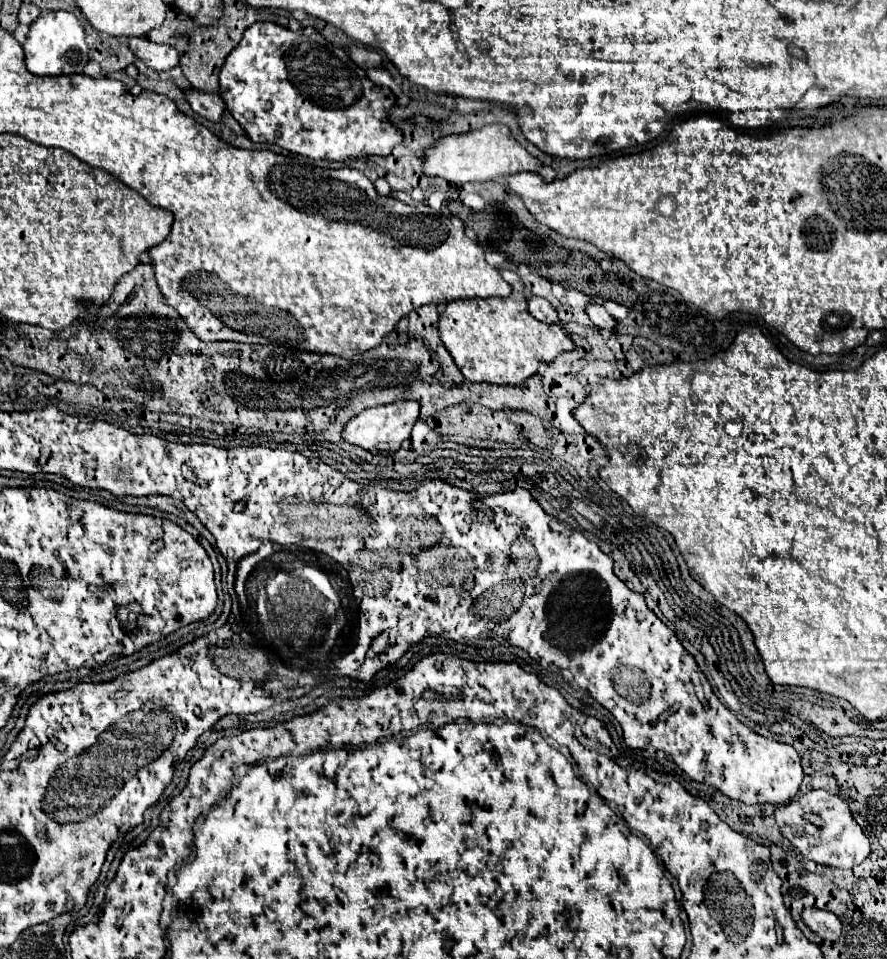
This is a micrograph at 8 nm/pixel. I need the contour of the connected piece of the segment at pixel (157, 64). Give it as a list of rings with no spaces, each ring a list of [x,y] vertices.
[[[131,37],[129,47],[135,53],[135,57],[145,61],[145,65],[155,71],[169,71],[179,65],[175,47],[169,47],[163,43],[153,43],[147,37]]]

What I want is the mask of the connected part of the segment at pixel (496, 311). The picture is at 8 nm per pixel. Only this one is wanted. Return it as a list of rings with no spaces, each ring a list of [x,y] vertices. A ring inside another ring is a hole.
[[[501,269],[505,279],[511,283],[513,293],[507,299],[459,299],[445,307],[439,319],[439,337],[445,349],[451,353],[453,361],[461,369],[463,377],[473,383],[495,383],[495,385],[521,385],[527,377],[535,375],[541,363],[551,363],[559,353],[571,351],[575,345],[557,325],[547,325],[529,315],[523,295],[523,281],[515,281],[513,271]]]

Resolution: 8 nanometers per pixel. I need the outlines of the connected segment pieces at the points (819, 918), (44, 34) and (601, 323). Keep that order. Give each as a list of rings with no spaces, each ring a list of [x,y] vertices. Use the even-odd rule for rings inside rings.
[[[805,909],[803,911],[803,923],[817,933],[821,939],[831,939],[835,941],[841,935],[841,921],[835,913],[823,911],[823,909]]]
[[[51,11],[51,13],[41,15],[31,25],[27,41],[23,43],[23,49],[25,49],[27,69],[39,77],[83,73],[83,67],[89,61],[89,47],[85,43],[85,31],[79,19],[69,11]]]
[[[593,303],[593,305],[587,307],[587,313],[589,313],[589,319],[593,321],[593,325],[597,329],[615,329],[615,325],[617,325],[617,321],[609,317],[609,313],[605,311],[603,305]]]

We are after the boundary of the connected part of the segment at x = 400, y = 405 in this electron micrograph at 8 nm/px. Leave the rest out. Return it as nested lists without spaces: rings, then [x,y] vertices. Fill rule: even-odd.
[[[395,401],[389,405],[365,409],[359,415],[355,415],[353,419],[349,419],[341,437],[343,437],[343,441],[347,441],[351,445],[359,445],[361,449],[391,455],[393,451],[397,451],[401,447],[403,441],[409,439],[411,429],[417,419],[419,419],[419,403],[417,401]]]

